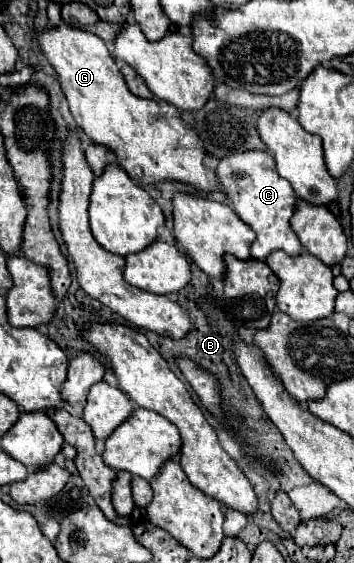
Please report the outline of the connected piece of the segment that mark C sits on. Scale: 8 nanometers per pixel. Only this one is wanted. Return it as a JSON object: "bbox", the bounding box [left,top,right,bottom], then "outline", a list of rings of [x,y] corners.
{"bbox":[216,151,302,261],"outline":[[[246,151],[240,155],[230,155],[218,163],[216,173],[238,217],[242,217],[242,221],[250,225],[256,233],[256,241],[250,249],[254,259],[264,261],[272,251],[278,249],[286,251],[288,255],[302,253],[302,243],[290,227],[290,217],[294,215],[298,197],[292,185],[278,175],[276,161],[266,151]]]}

